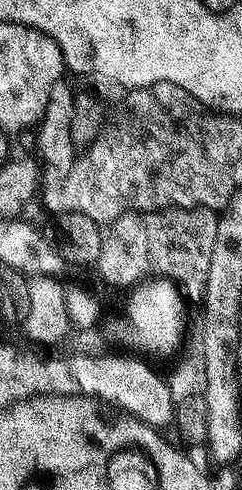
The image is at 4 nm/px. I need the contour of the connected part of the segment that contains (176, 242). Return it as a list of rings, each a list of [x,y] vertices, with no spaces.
[[[203,206],[129,210],[103,229],[96,271],[108,285],[125,288],[151,276],[169,278],[180,283],[187,299],[201,299],[217,227],[218,214]]]

